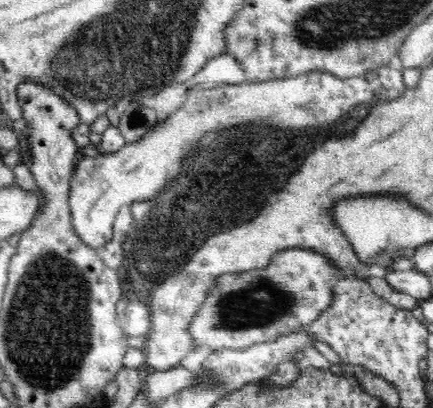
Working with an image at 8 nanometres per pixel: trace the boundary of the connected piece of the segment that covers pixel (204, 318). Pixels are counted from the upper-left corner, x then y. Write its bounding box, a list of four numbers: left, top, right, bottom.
[187,248,346,351]

